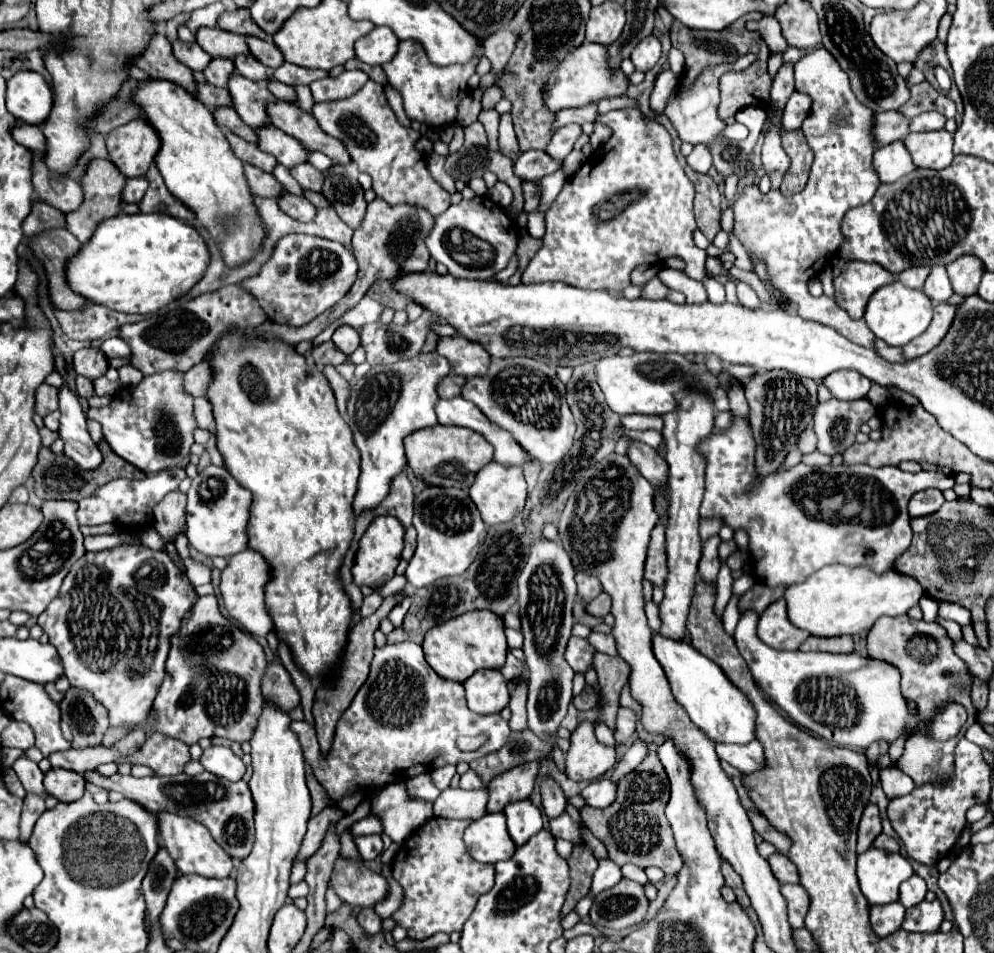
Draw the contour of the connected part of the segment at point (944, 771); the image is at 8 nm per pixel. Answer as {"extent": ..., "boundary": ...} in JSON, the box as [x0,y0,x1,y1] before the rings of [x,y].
{"extent":[897,728,965,786],"boundary":[[[965,728],[953,740],[933,740],[927,734],[913,734],[905,742],[905,752],[897,766],[909,774],[915,786],[927,782],[945,782],[951,776],[951,760],[957,742],[965,736]]]}

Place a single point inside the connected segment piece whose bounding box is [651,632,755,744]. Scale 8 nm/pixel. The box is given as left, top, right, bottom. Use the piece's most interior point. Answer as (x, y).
(721, 710)

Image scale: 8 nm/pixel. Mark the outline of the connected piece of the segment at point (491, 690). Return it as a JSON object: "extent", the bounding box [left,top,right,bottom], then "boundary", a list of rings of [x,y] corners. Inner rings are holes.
{"extent":[463,670,509,714],"boundary":[[[477,670],[463,682],[467,706],[477,714],[497,714],[509,704],[507,680],[499,670]]]}

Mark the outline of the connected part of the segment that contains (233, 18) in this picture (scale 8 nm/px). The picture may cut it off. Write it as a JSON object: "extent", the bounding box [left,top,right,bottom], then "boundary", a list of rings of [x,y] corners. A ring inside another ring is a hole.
{"extent":[217,8,265,38],"boundary":[[[237,8],[233,12],[223,12],[217,18],[217,26],[229,32],[237,32],[241,36],[259,36],[265,38],[265,34],[259,30],[259,26],[255,26],[255,22],[251,22],[251,14],[247,8]]]}

